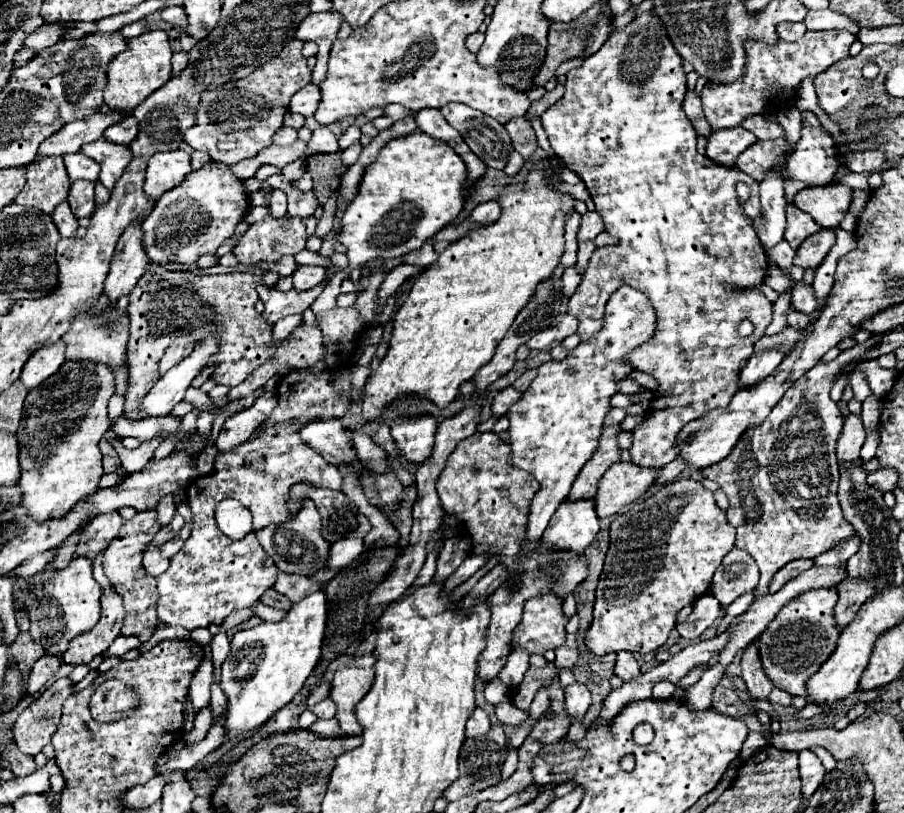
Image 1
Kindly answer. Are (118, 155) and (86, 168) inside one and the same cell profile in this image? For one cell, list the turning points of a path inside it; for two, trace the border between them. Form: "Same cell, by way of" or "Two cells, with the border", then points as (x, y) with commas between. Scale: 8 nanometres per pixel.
Two cells, with the border (81, 151), (86, 156), (88, 156), (88, 158), (95, 160), (99, 164), (99, 167), (101, 167), (99, 179)

